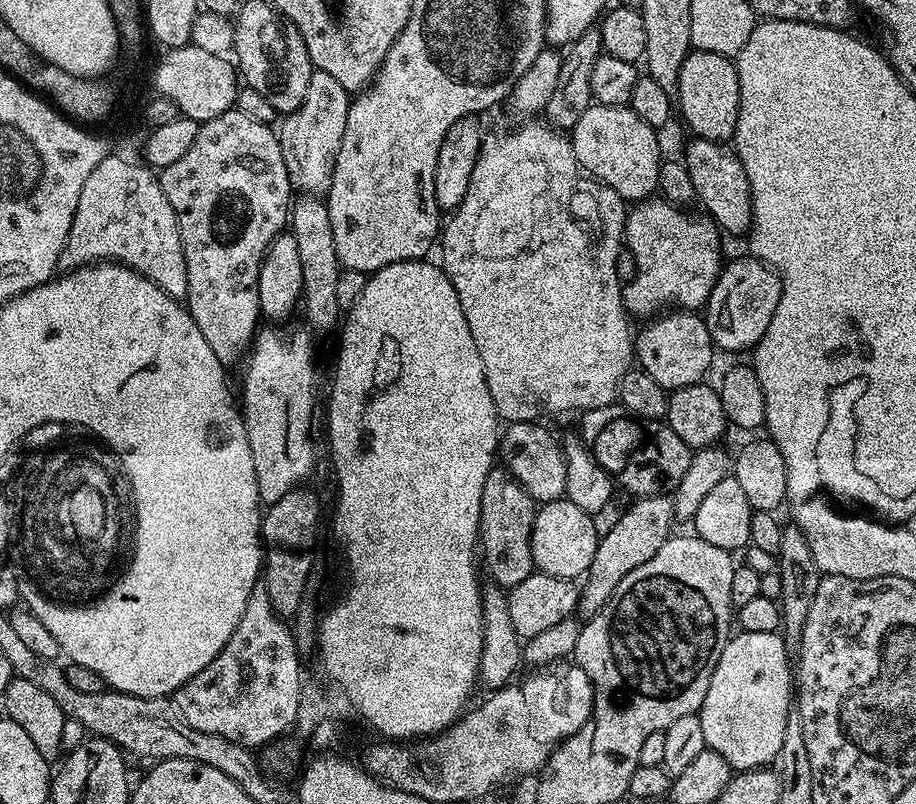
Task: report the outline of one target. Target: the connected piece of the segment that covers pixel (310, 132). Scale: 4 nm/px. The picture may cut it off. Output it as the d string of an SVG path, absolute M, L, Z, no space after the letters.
M313 71L302 106L283 117L284 125L282 120L278 128L282 158L286 162L288 181L297 193L323 197L330 190L342 134L346 134L349 103L349 92L334 82L330 74Z

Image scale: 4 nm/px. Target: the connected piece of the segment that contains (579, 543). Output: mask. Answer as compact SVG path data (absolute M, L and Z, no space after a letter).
M561 498L549 504L539 505L536 517L534 518L534 530L532 531L532 562L539 571L557 576L563 580L575 581L583 577L588 571L590 562L594 558L594 550L598 539L596 524L589 513L579 508L573 500Z

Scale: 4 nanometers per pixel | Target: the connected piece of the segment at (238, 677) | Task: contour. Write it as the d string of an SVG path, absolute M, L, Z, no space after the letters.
M258 586L250 594L246 602L246 610L242 610L242 618L238 626L234 626L234 634L230 634L230 642L222 646L222 650L194 678L190 678L174 694L178 710L182 710L182 718L194 726L194 730L202 730L202 734L218 734L218 738L230 738L230 742L238 742L243 748L263 749L276 742L276 739L295 725L300 719L302 701L300 695L304 688L300 685L300 655L297 637L287 628L285 621L270 606L268 591Z

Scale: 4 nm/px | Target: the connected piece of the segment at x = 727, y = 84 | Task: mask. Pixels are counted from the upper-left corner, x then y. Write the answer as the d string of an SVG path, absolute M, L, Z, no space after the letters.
M689 51L676 83L675 101L693 137L728 142L735 137L740 109L740 83L736 65L722 54Z

